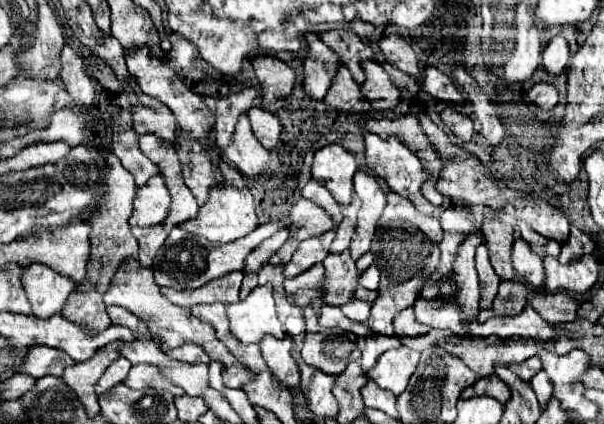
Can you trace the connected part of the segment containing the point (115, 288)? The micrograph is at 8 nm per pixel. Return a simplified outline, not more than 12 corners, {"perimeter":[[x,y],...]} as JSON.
{"perimeter":[[129,258],[103,302],[131,310],[165,348],[195,342],[223,364],[223,382],[255,380],[215,330],[171,304],[153,270]]}

